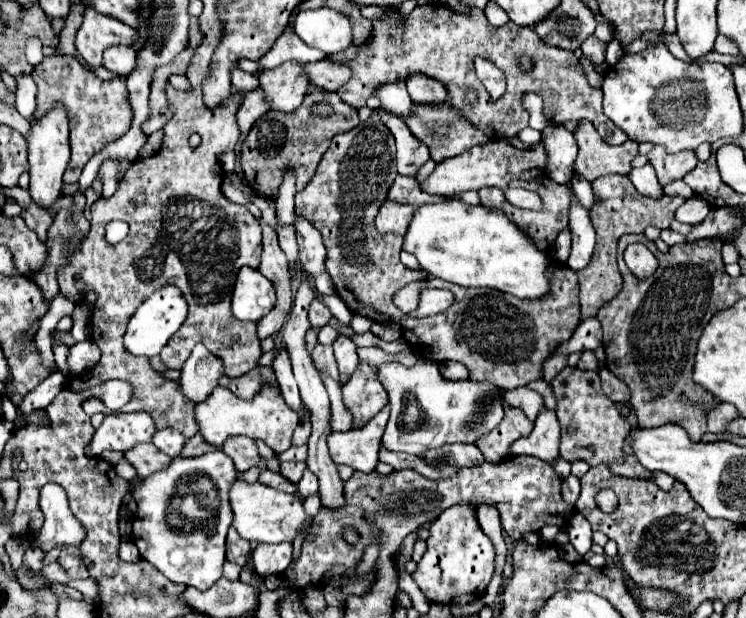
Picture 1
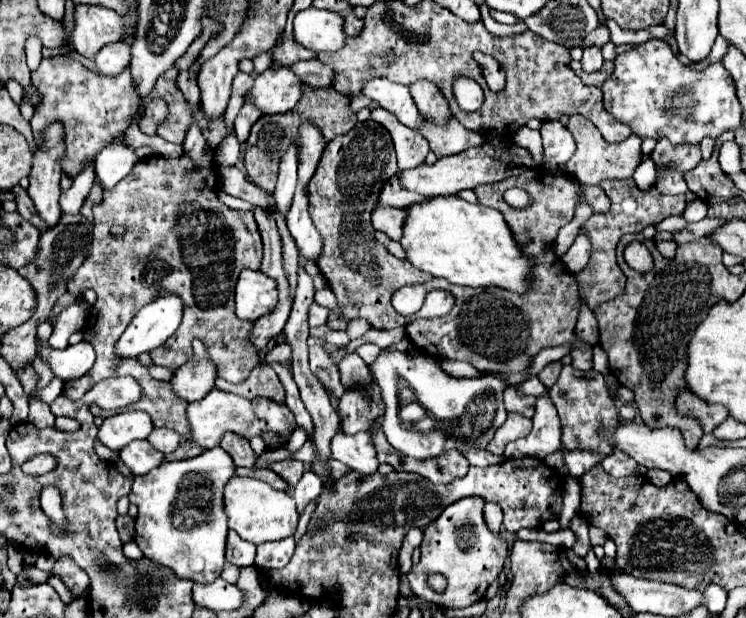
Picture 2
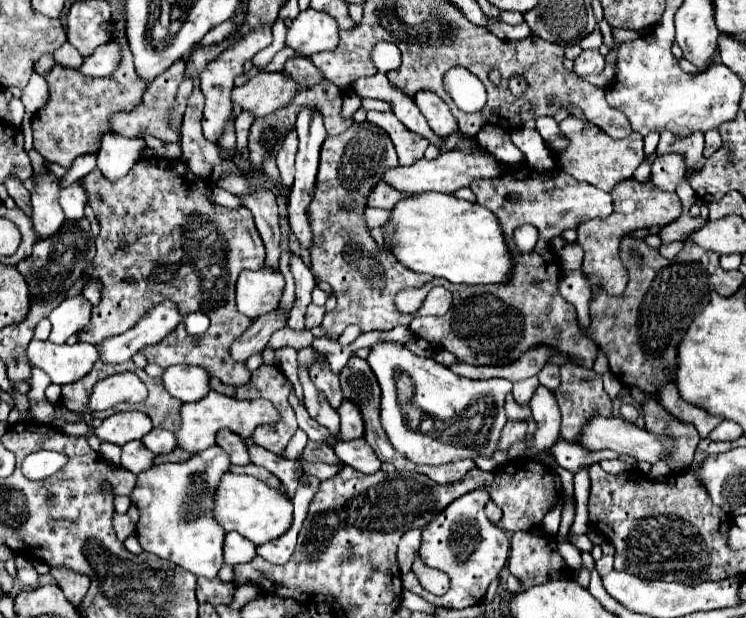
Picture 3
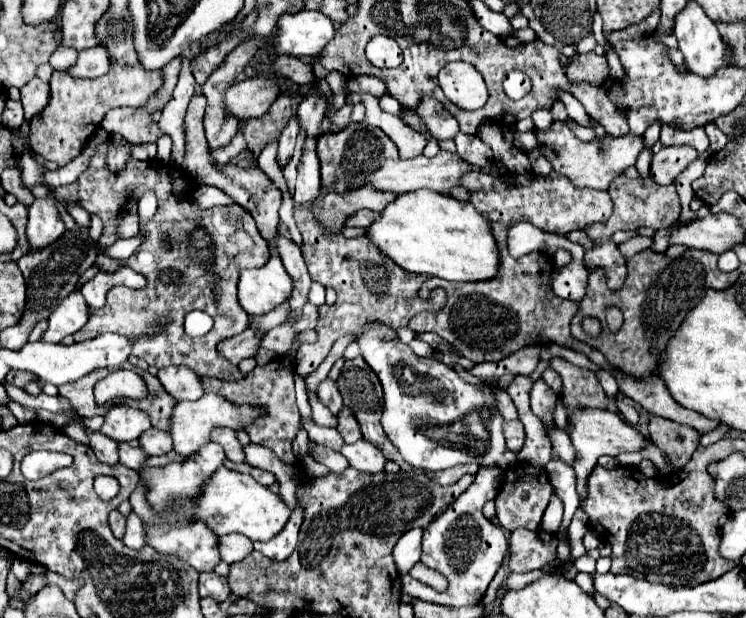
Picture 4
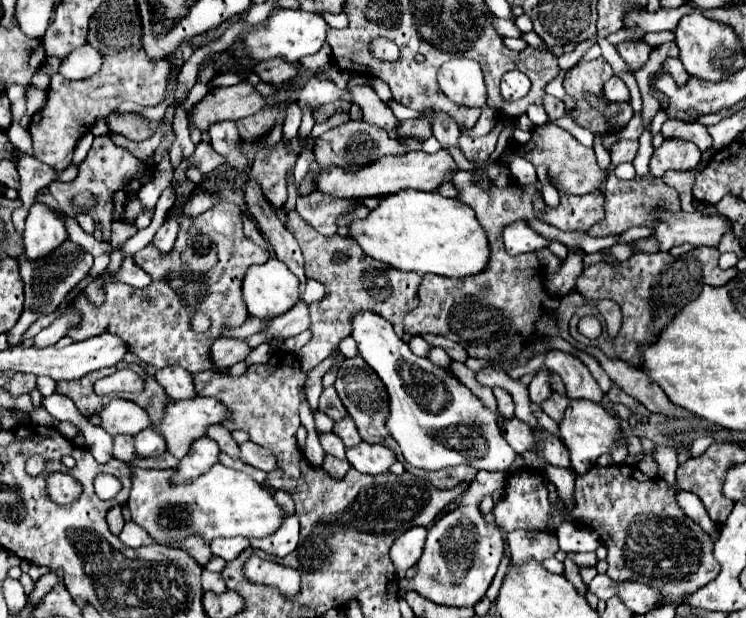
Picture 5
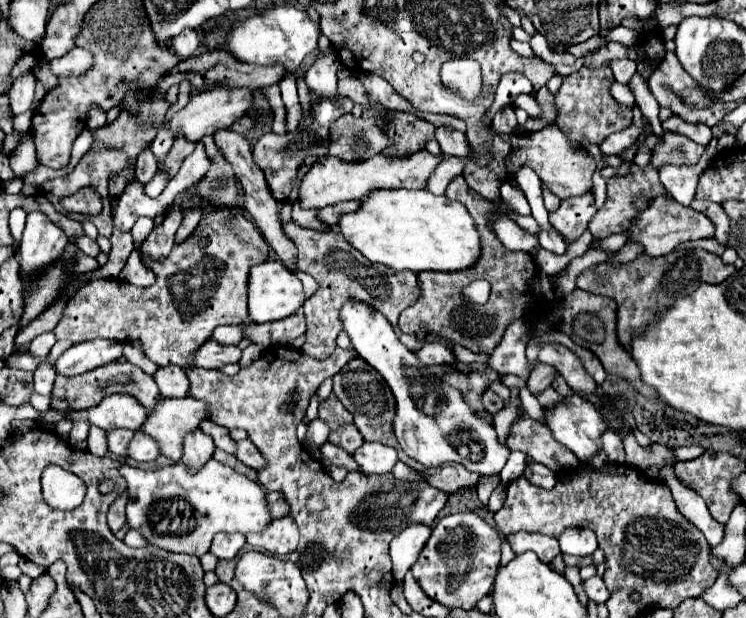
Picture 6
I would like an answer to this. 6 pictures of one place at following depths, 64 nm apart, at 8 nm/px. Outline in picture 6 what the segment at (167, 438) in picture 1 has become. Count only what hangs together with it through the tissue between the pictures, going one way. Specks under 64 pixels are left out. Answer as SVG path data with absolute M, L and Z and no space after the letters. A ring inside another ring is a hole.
M136 432L128 444L126 458L132 458L136 462L152 462L156 460L156 456L158 456L158 444L150 436Z

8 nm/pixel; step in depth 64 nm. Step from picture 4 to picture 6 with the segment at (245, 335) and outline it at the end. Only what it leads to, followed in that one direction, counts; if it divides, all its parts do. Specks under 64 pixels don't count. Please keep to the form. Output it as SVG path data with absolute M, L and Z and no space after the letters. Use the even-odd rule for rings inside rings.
M208 340L196 350L196 356L192 356L192 360L200 368L220 368L224 364L238 362L240 356L242 350L238 350L236 346L222 346L216 344L214 340Z

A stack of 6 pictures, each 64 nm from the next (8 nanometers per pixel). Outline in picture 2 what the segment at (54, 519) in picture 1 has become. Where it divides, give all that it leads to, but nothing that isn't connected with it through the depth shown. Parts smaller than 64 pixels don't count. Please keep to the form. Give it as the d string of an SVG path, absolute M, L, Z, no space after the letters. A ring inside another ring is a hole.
M54 486L44 488L44 490L42 490L42 496L40 496L40 504L42 504L46 516L50 516L50 520L56 522L56 526L64 526L62 498L60 498L58 488L54 488Z

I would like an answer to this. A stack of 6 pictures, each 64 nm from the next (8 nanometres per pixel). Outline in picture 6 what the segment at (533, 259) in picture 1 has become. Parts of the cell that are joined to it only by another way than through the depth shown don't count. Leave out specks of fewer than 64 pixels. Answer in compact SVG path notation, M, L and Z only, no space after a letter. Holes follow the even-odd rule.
M374 190L360 202L356 212L342 214L338 218L338 226L342 236L370 262L380 262L392 270L466 270L480 256L480 236L466 206L456 200L448 200L446 196L434 196L428 190Z

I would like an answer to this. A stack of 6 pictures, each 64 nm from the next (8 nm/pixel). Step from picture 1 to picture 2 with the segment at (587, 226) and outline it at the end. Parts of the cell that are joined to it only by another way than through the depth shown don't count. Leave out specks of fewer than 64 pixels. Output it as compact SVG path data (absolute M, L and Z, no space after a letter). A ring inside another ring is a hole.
M578 234L578 238L576 238L576 242L570 246L570 250L562 256L562 262L566 264L566 268L572 272L572 274L578 274L582 268L584 268L584 264L588 262L588 258L590 258L590 242L588 242L588 238L586 238L586 234Z

